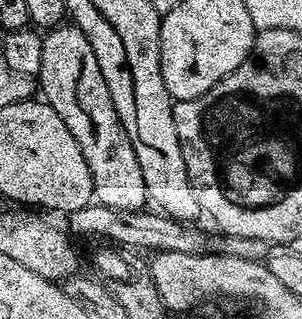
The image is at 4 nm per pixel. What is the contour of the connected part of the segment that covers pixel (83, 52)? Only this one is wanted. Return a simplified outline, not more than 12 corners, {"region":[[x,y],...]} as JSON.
{"region":[[45,31],[37,81],[97,205],[147,205],[140,160],[88,36]]}

